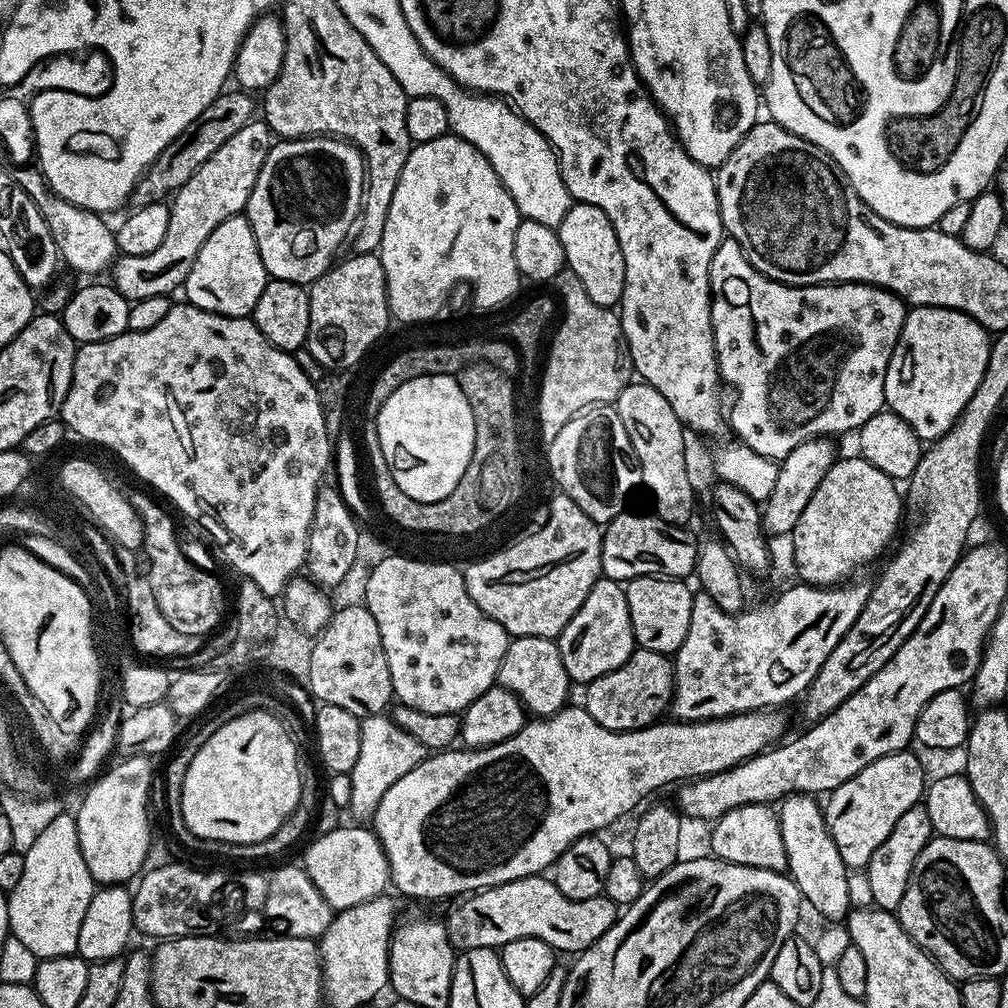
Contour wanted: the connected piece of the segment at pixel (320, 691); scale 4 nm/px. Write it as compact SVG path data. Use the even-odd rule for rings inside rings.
M363 603L337 607L315 640L308 652L310 680L306 688L317 696L320 704L342 706L342 710L350 710L350 714L361 718L389 711L394 700L390 666L386 662L386 650L382 650L378 622L374 622L374 614Z

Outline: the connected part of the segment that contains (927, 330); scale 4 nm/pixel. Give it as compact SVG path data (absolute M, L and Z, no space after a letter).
M913 307L905 315L900 337L888 363L884 383L885 405L898 414L898 418L905 420L921 441L938 439L950 430L950 426L954 426L962 410L966 410L966 402L974 398L974 390L978 390L978 382L982 382L982 374L986 374L989 347L989 333L966 313L952 308Z

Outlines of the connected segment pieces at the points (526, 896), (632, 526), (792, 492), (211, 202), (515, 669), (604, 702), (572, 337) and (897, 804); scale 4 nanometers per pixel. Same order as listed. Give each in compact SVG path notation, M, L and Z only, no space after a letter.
M544 874L527 876L521 880L499 884L493 888L481 888L479 892L465 895L457 904L460 905L449 914L448 920L446 919L448 937L453 948L457 950L469 948L499 950L505 944L514 942L518 938L542 938L542 942L555 948L557 953L579 954L585 952L594 942L598 942L598 938L602 938L602 934L606 934L606 930L610 930L610 926L618 915L618 906L609 896L601 894L587 898L585 901L571 901L562 894L562 891L558 890L554 880Z
M625 510L609 520L600 541L600 570L607 579L627 582L639 576L688 578L696 571L698 540L684 526L667 524L655 514Z
M829 437L808 439L802 445L796 446L780 462L774 490L764 501L761 511L761 520L767 535L784 534L786 536L796 528L807 502L810 502L810 498L821 484L822 478L826 476L838 459L835 444L836 442Z
M253 118L229 141L222 143L218 150L206 162L194 171L194 174L184 185L178 189L170 200L168 213L170 222L166 225L166 235L162 237L158 250L151 254L138 254L137 256L117 255L110 265L110 283L117 288L129 302L142 298L154 298L155 296L168 296L172 291L179 289L190 274L190 266L194 266L194 258L198 258L198 250L202 250L202 242L226 222L226 218L239 216L248 207L248 199L254 190L254 182L262 170L262 162L266 162L266 154L272 148L274 137L263 119Z
M518 636L509 639L498 666L496 684L510 690L533 717L553 716L569 703L570 681L562 666L559 643L547 636Z
M637 647L631 658L622 666L618 666L618 670L592 681L583 689L584 700L582 700L582 707L588 711L590 718L594 718L594 722L598 722L615 732L632 732L635 728L647 728L649 724L657 723L663 717L660 715L669 711L673 691L673 661L665 653Z
M567 270L559 272L554 287L562 305L562 315L559 317L560 329L552 340L552 349L546 352L548 365L544 368L544 381L540 384L540 436L544 442L551 442L558 430L562 430L570 418L585 408L594 404L612 404L624 387L634 380L632 359L619 315L590 299L582 282L578 282L578 274Z
M905 750L886 754L882 758L870 762L870 766L866 766L866 770L858 770L858 774L854 774L854 778L842 782L842 786L827 793L825 800L828 801L824 800L822 804L825 826L828 828L829 834L833 836L834 845L838 846L838 851L842 854L844 865L849 870L867 869L870 858L874 858L874 850L878 850L878 846L882 846L882 842L886 842L886 838L890 838L890 830L894 830L898 818L902 818L902 814L906 814L906 810L910 810L915 804L921 803L925 792L924 768L912 750Z

